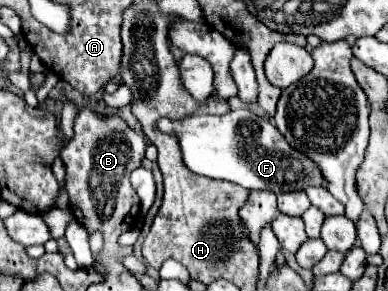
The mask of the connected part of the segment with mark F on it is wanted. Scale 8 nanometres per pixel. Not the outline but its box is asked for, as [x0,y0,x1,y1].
[157,109,327,193]

